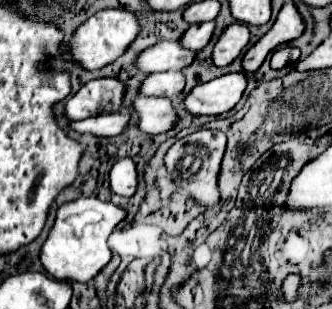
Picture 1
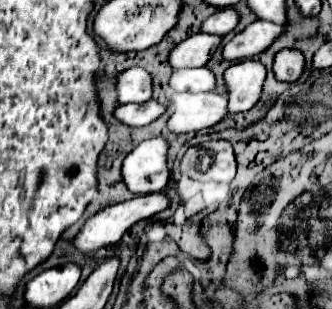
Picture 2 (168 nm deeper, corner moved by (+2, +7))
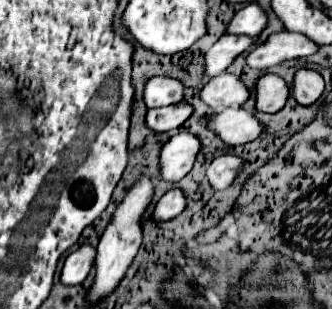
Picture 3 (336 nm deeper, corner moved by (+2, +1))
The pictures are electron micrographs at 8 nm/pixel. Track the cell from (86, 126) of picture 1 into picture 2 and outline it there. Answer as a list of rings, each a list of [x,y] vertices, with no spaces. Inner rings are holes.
[[[150,99],[146,103],[128,103],[128,105],[120,105],[116,109],[116,117],[122,123],[134,125],[134,127],[150,125],[152,121],[156,121],[164,113],[166,113],[166,105],[156,101],[156,99]]]

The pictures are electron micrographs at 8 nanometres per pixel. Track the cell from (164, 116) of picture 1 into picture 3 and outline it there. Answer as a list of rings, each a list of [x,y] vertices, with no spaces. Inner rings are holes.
[[[226,107],[220,113],[206,113],[202,123],[228,145],[254,141],[262,133],[262,125],[258,123],[256,115],[244,111],[242,107]]]

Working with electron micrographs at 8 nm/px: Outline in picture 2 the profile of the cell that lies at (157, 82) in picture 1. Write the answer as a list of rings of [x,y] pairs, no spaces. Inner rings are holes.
[[[208,67],[198,69],[176,69],[170,79],[170,89],[178,93],[198,93],[212,91],[216,87],[216,77]]]

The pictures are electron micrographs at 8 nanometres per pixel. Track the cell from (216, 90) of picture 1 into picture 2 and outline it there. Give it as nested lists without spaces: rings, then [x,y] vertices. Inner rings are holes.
[[[246,59],[224,73],[226,85],[228,85],[228,109],[230,113],[244,113],[252,109],[260,95],[262,95],[262,85],[266,79],[266,67],[260,61]]]

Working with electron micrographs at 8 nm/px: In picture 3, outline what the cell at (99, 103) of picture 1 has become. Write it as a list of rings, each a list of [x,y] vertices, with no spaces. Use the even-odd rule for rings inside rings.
[[[152,77],[144,85],[144,105],[164,107],[182,101],[182,85],[174,77]]]

